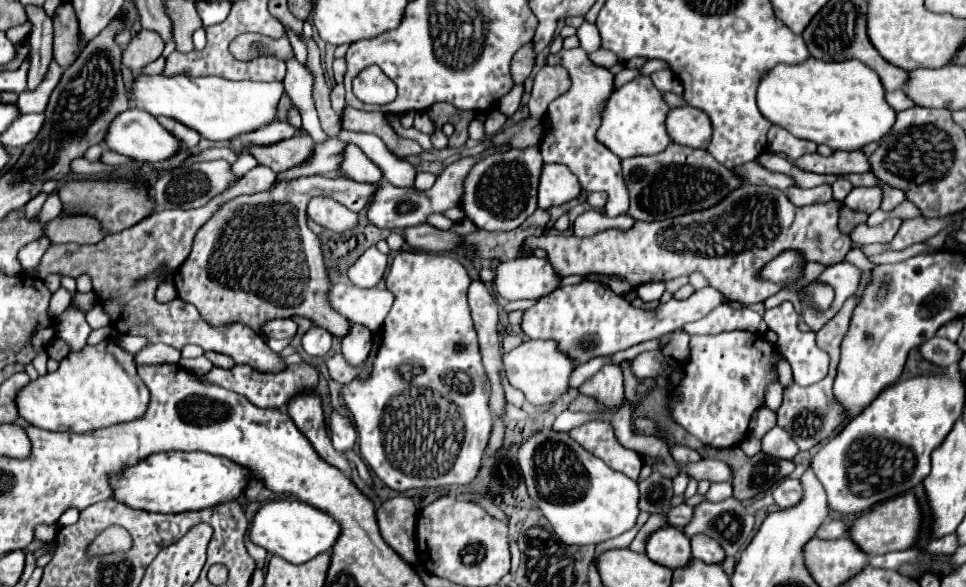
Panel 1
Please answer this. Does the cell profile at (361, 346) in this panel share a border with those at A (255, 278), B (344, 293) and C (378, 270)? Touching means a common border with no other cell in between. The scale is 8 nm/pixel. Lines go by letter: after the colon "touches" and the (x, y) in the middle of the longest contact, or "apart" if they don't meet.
A: touches (346, 332)
B: touches (364, 325)
C: apart

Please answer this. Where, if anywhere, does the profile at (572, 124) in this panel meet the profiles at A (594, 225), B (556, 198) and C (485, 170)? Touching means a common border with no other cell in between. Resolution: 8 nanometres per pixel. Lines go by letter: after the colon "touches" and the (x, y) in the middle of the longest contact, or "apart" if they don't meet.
A: touches (612, 216)
B: touches (570, 169)
C: touches (541, 155)

